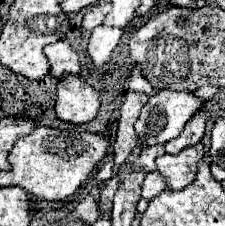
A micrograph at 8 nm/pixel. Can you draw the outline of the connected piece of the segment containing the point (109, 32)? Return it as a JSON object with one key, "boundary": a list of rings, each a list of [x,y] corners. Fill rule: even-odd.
{"boundary":[[[99,26],[97,30],[91,32],[87,52],[95,66],[103,66],[111,58],[111,52],[117,46],[121,34],[123,28],[113,28],[113,26]]]}

